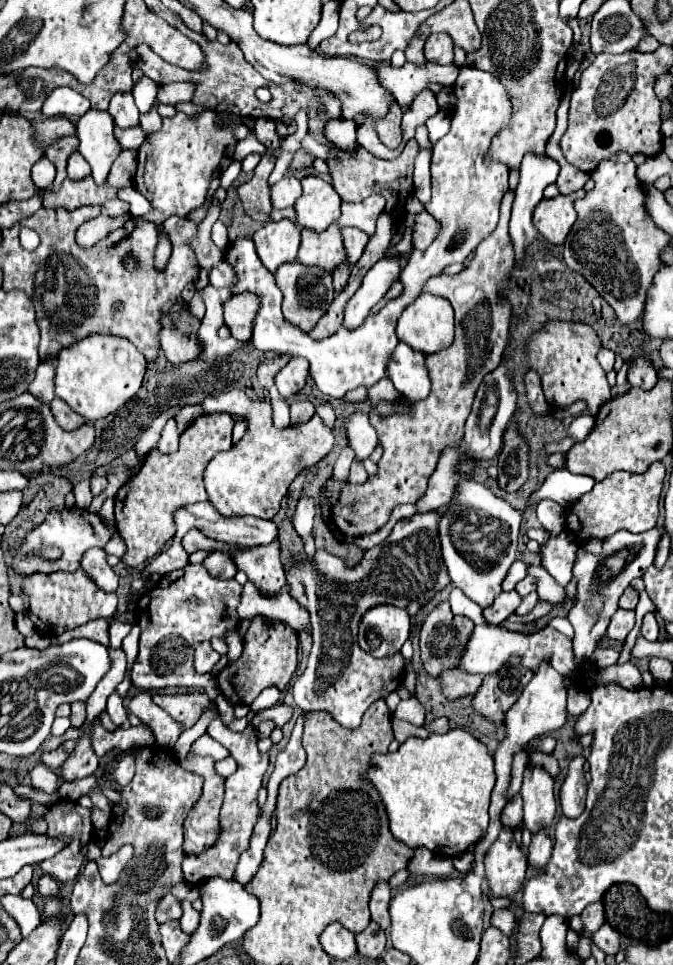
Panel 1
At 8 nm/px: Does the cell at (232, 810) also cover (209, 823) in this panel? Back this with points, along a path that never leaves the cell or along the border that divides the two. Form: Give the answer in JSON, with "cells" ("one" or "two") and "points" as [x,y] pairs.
{"cells":"two","points":[[186,856],[204,853],[207,849],[210,849],[213,845],[215,845],[216,840],[220,837],[220,810],[224,801],[226,778]]}

